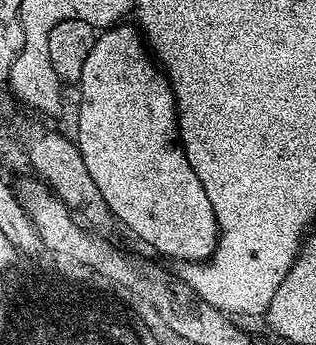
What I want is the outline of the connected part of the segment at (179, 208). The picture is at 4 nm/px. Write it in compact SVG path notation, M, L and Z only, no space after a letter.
M127 25L108 26L104 30L108 31L104 35L102 32L96 38L93 49L89 49L89 58L85 61L85 69L81 69L81 77L77 84L77 90L83 100L79 103L79 128L73 132L74 138L79 144L79 152L85 161L85 169L89 169L89 177L93 177L97 189L101 189L101 197L105 197L105 205L109 205L111 214L120 224L124 223L141 242L148 243L157 254L164 255L167 259L179 259L180 264L204 262L211 258L215 246L219 244L219 226L217 217L213 213L213 205L205 194L197 173L193 173L193 165L189 165L187 154L183 152L183 145L179 141L179 110L175 107L175 94L167 76L163 74L156 60L149 54L149 48L138 26L123 26Z

